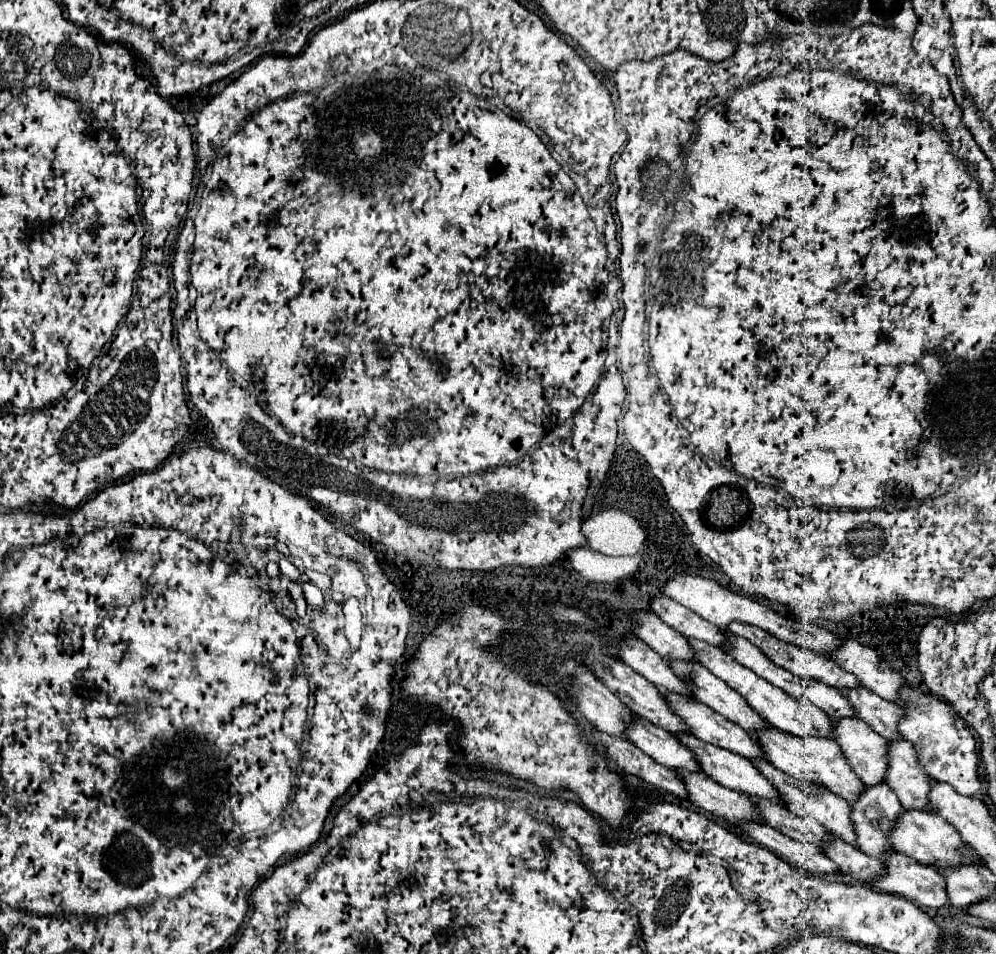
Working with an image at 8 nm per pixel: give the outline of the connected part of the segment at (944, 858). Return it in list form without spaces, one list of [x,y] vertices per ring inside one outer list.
[[[925,810],[901,812],[887,834],[887,842],[901,854],[911,854],[911,858],[929,866],[955,866],[959,862],[967,862],[967,858],[979,858],[969,846],[963,846],[963,842],[959,842],[959,834],[955,834],[949,822],[943,822],[943,818],[937,818]]]

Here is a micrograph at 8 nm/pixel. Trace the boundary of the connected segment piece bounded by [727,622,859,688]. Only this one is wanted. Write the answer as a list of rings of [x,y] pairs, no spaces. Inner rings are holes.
[[[731,622],[727,626],[733,634],[737,636],[743,636],[747,638],[751,644],[755,644],[771,662],[775,662],[777,666],[797,674],[797,676],[803,676],[803,678],[811,678],[811,680],[819,680],[819,682],[825,682],[827,686],[833,686],[833,688],[853,688],[853,686],[859,686],[857,678],[849,672],[845,672],[843,668],[839,668],[831,658],[825,658],[821,654],[813,654],[809,650],[803,650],[801,646],[795,646],[791,642],[783,642],[779,638],[775,638],[773,634],[767,634],[765,630],[759,630],[757,626],[751,626],[751,624],[745,624],[745,622]]]

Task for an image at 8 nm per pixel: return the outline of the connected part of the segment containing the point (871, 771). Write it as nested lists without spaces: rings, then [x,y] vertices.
[[[833,718],[831,734],[863,782],[883,782],[883,762],[887,762],[887,740],[883,736],[855,718]]]

